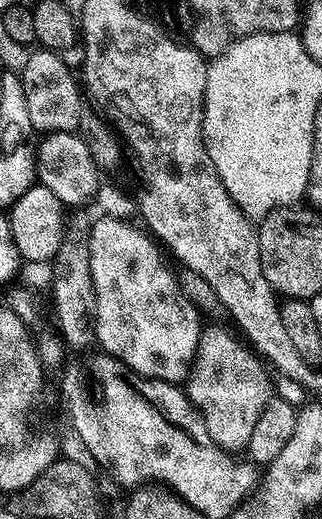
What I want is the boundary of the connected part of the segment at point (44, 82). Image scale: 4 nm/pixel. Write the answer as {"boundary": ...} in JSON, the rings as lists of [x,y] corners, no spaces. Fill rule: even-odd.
{"boundary":[[[40,47],[33,51],[26,59],[25,66],[19,69],[19,76],[23,83],[23,99],[27,99],[27,115],[31,115],[34,130],[45,133],[72,133],[80,130],[83,89],[78,74],[76,77],[69,70],[60,52]]]}

